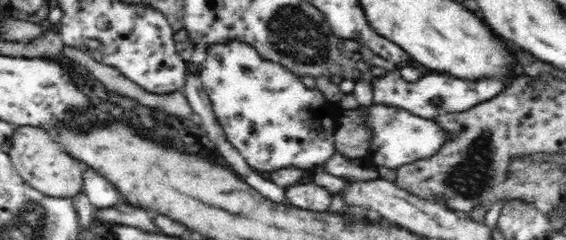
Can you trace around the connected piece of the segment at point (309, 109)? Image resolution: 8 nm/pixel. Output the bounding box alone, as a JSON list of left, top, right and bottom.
[196,40,336,172]

